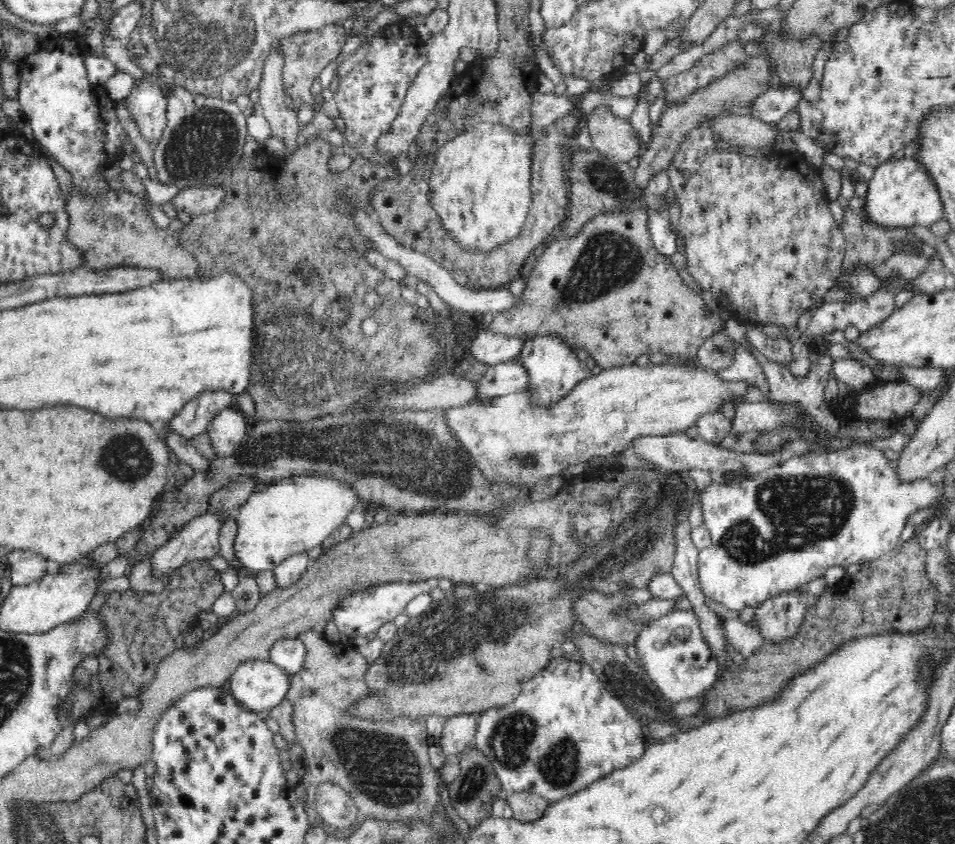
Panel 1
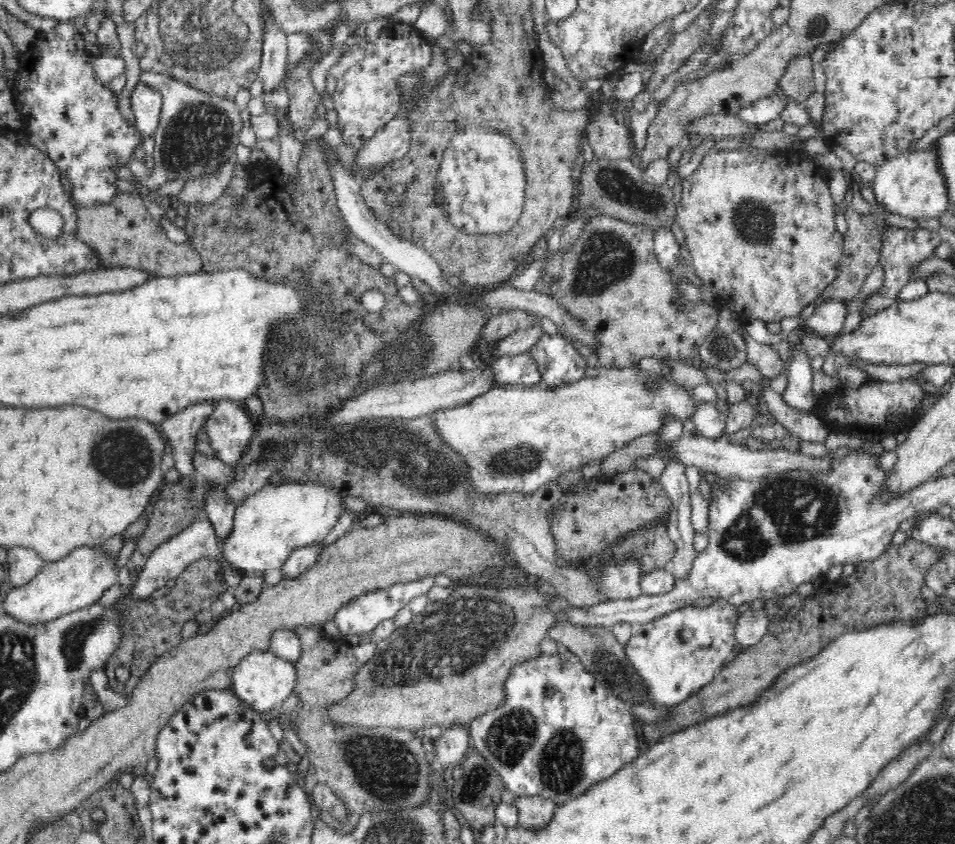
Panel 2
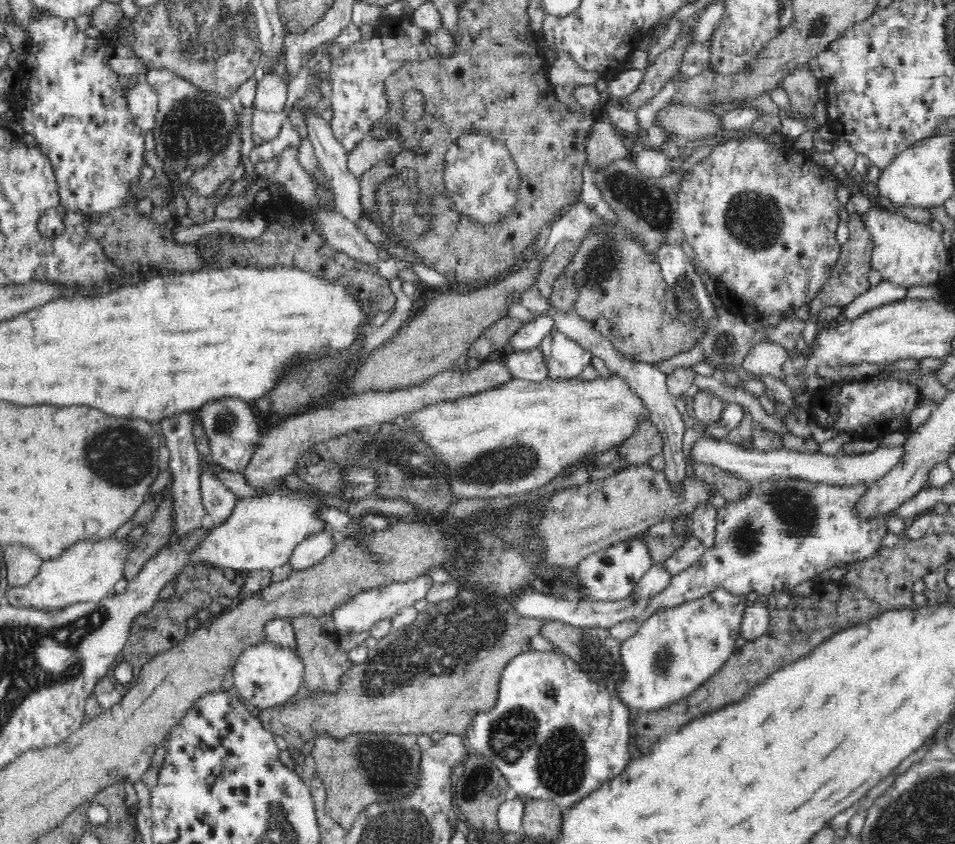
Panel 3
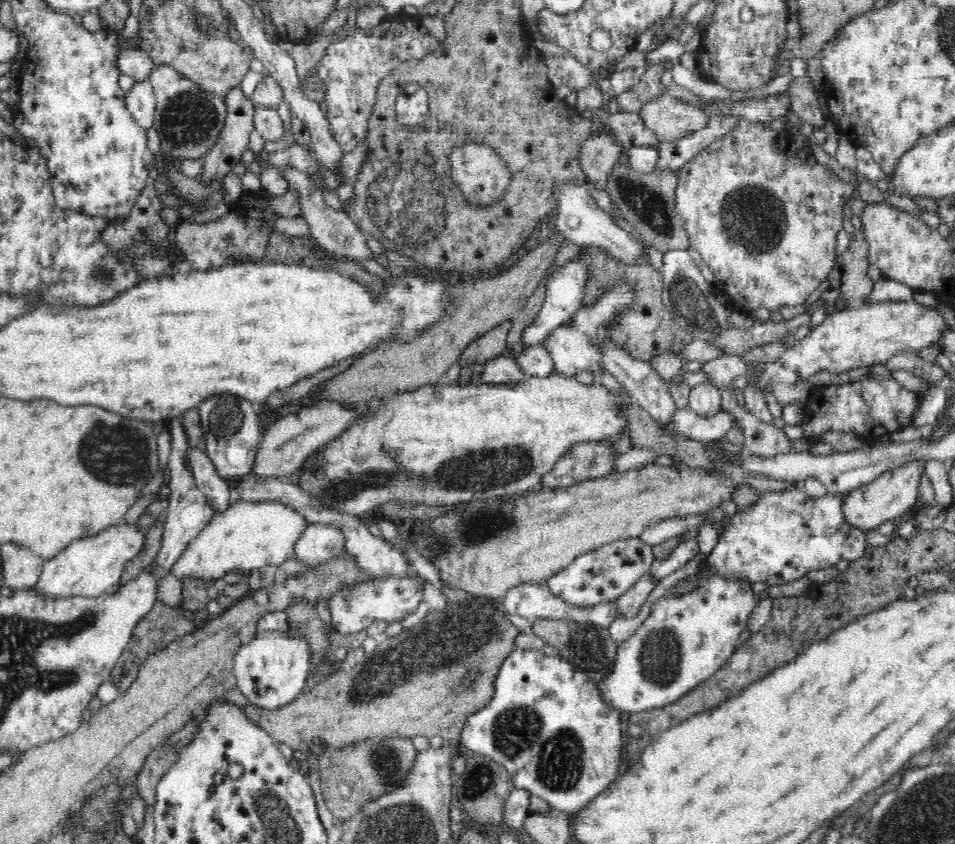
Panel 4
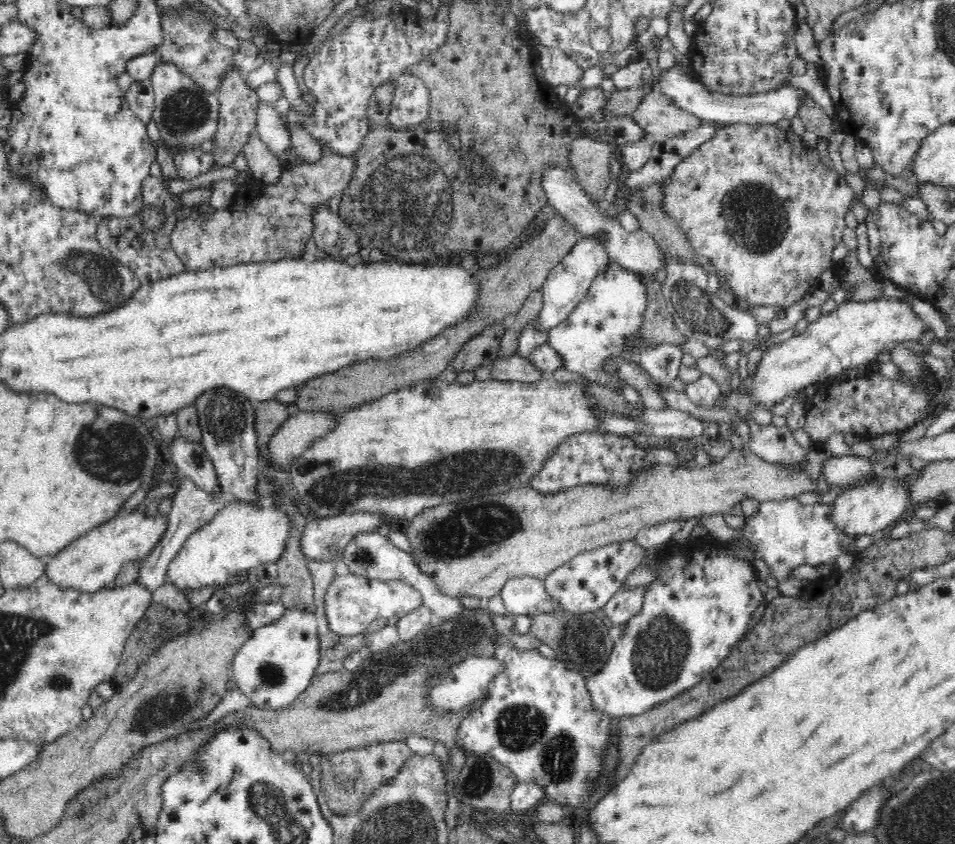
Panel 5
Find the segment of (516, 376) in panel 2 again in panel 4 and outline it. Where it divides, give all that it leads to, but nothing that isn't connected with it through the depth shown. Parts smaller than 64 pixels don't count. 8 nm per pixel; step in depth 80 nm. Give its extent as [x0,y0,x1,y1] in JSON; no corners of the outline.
[516,342,555,378]

